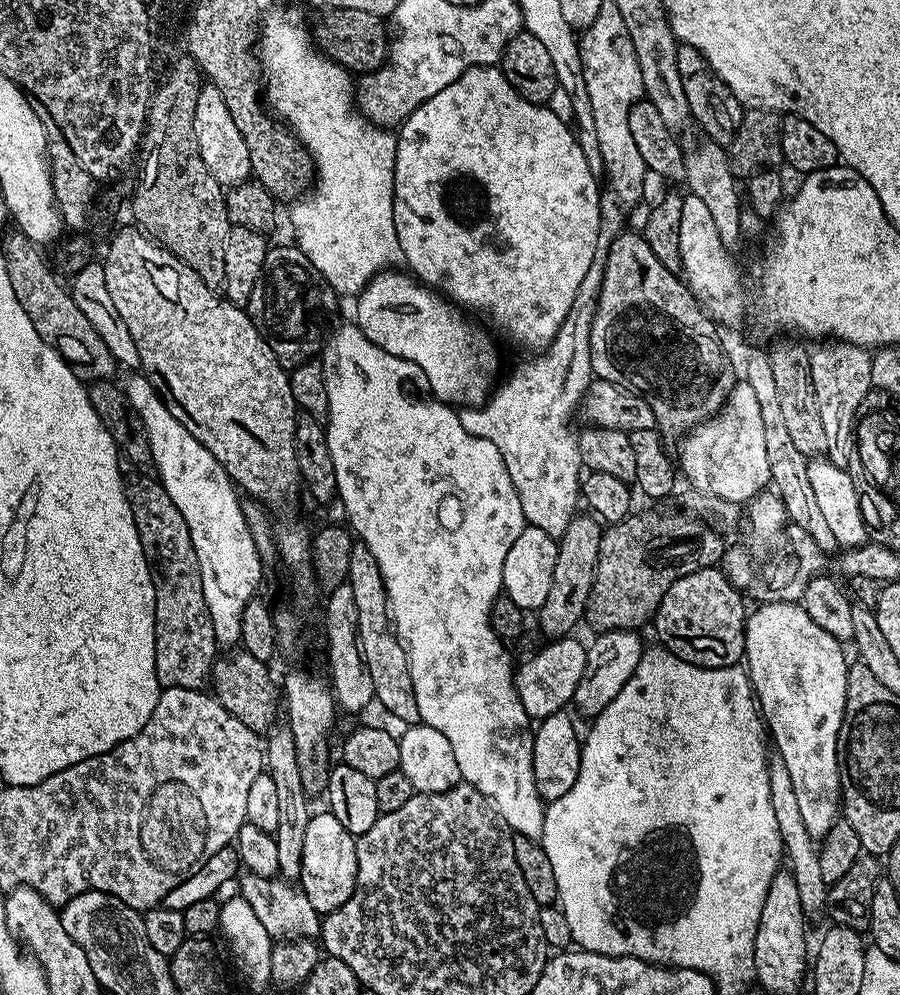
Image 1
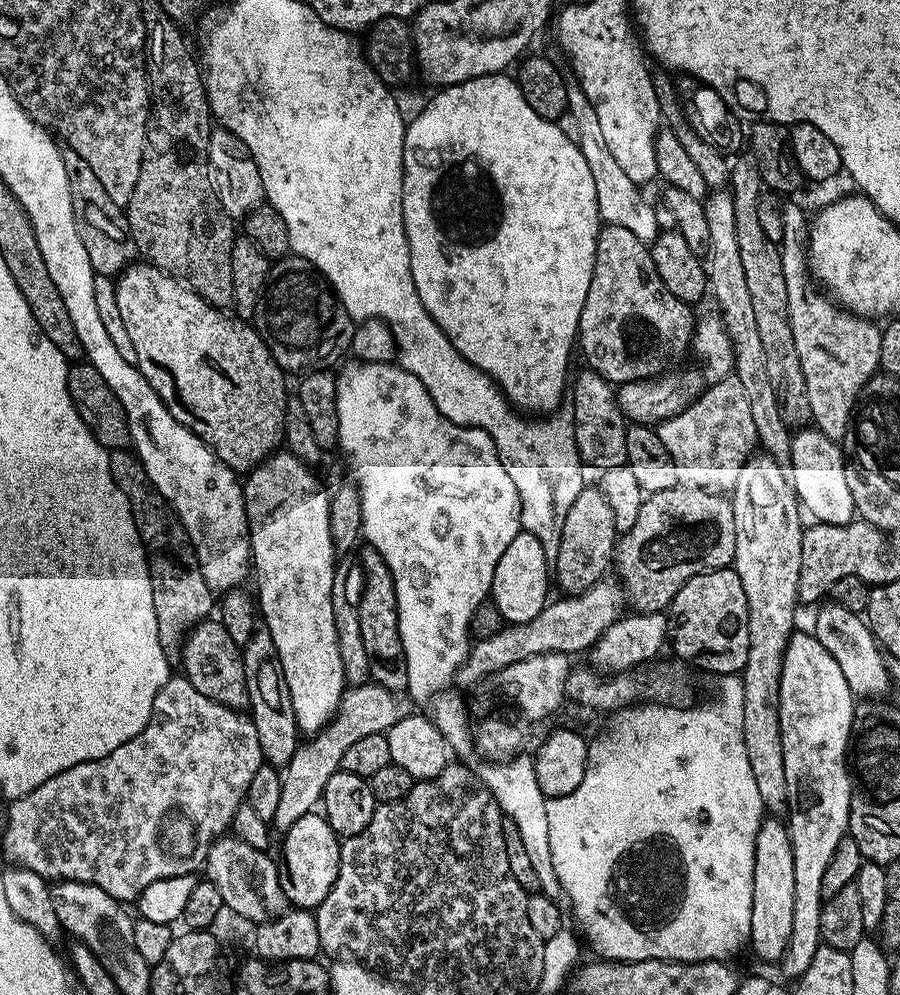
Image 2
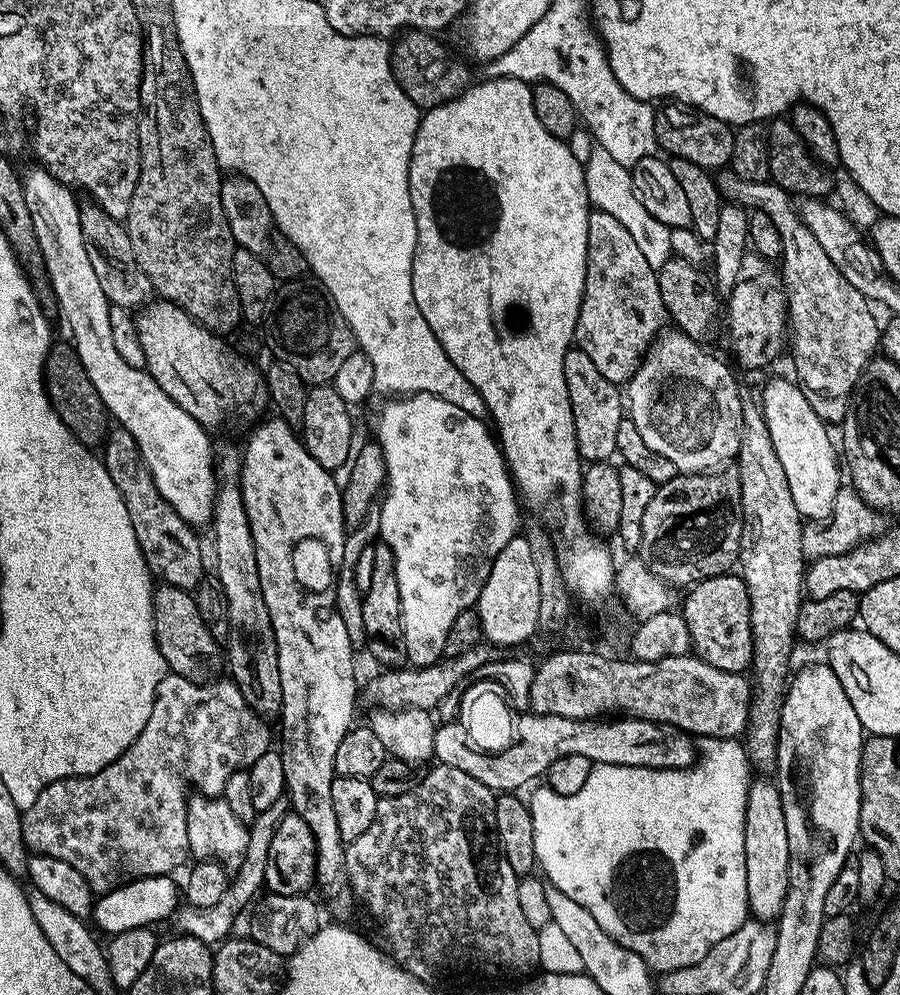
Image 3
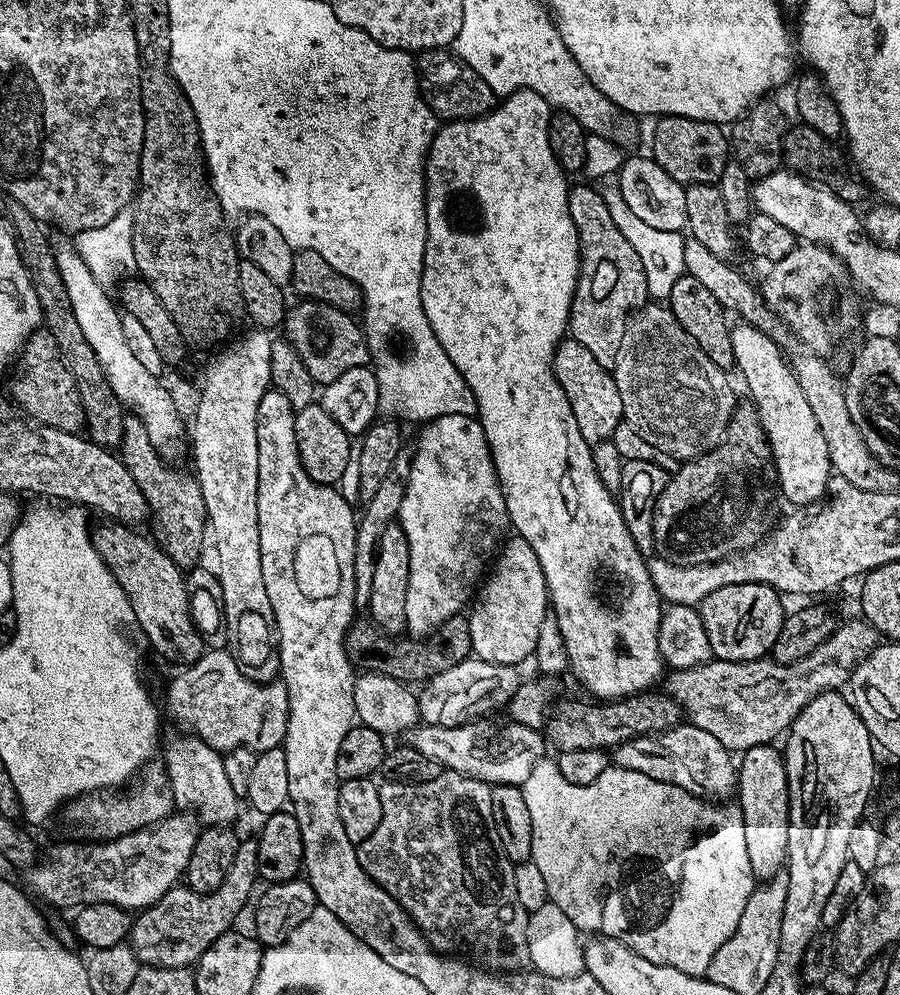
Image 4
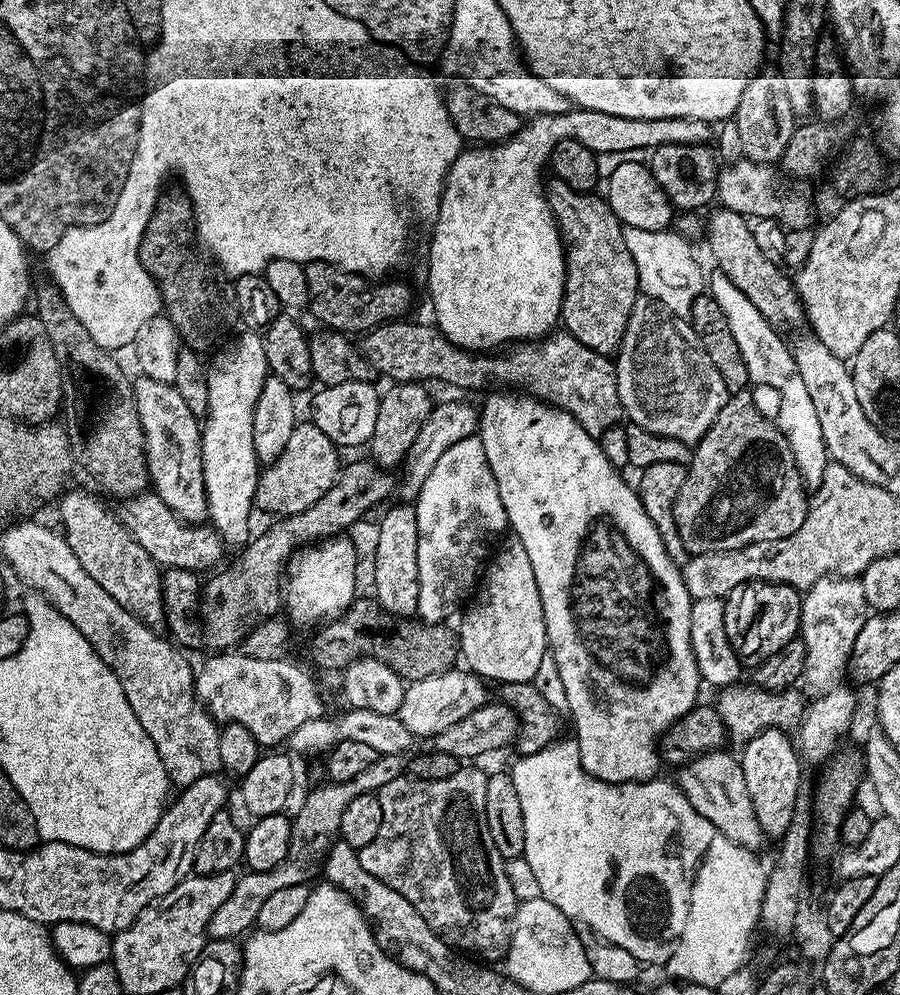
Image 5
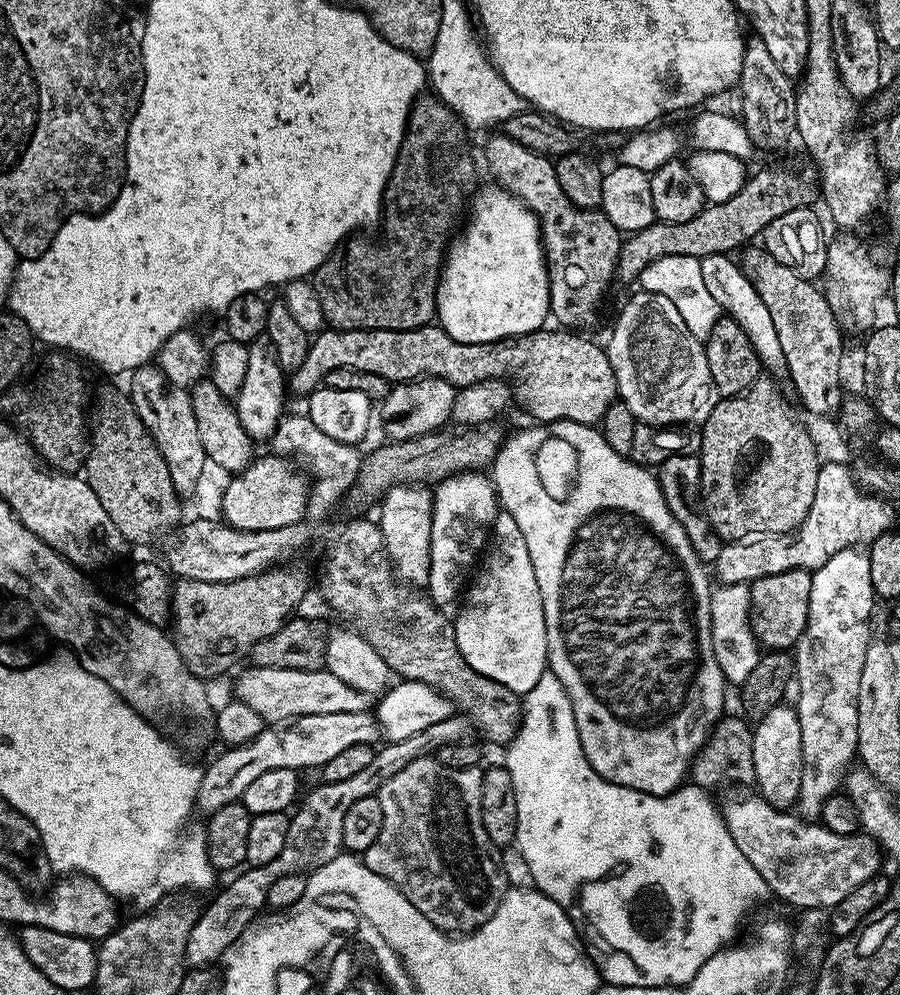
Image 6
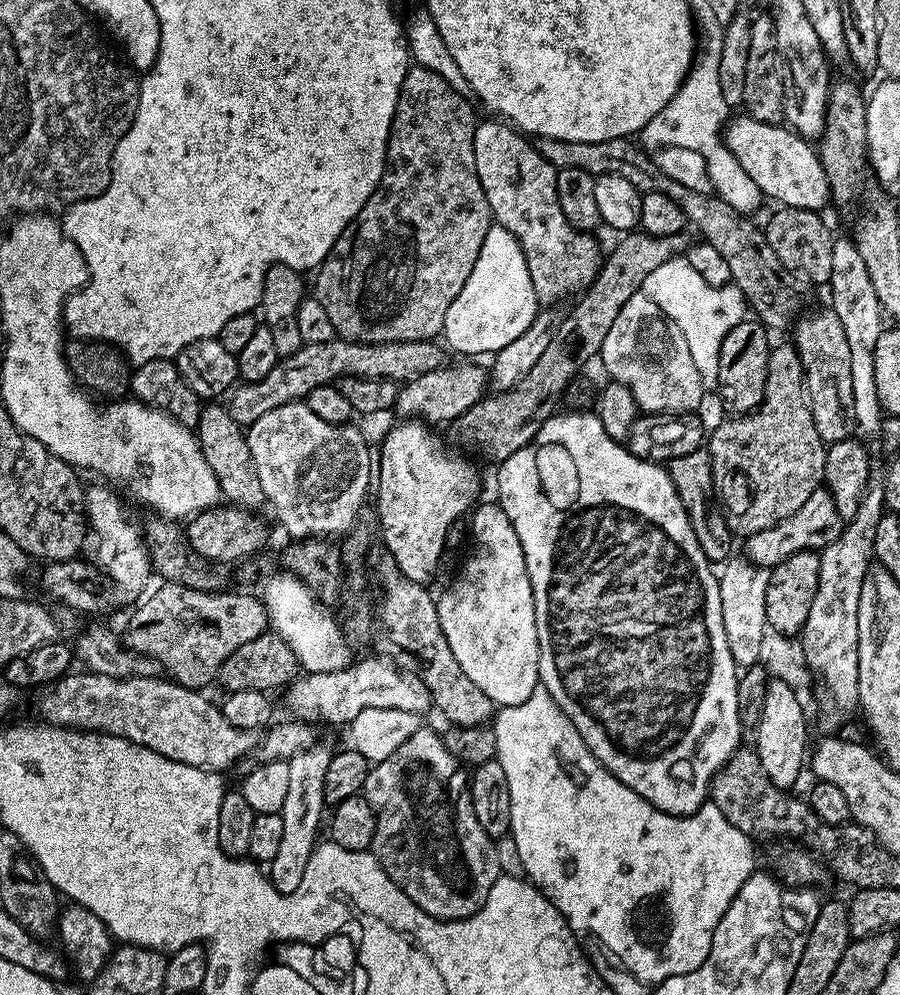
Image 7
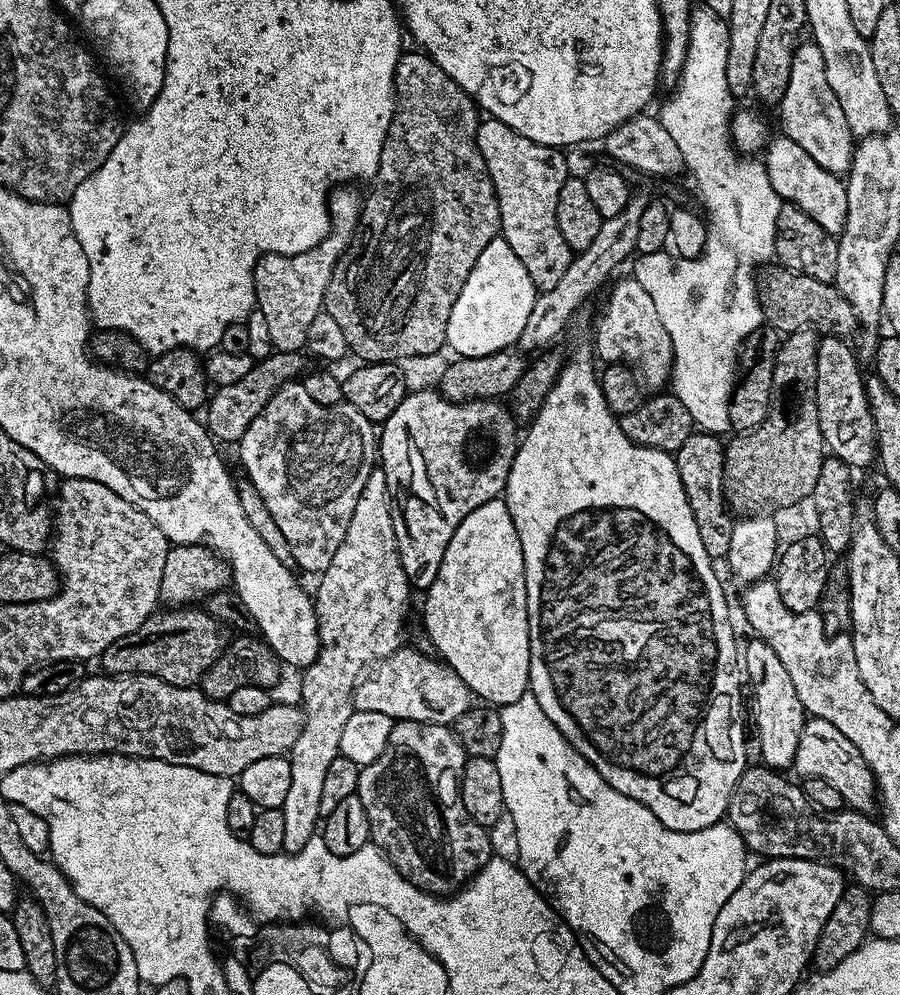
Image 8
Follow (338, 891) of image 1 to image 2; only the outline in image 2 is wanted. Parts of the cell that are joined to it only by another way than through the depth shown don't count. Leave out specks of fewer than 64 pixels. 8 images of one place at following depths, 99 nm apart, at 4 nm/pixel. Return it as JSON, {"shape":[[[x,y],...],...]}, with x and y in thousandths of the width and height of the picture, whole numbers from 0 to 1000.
{"shape":[[[354,815],[333,820],[314,837],[316,868],[313,864],[313,891],[321,910],[349,915],[367,898],[378,873],[379,841],[373,839]]]}

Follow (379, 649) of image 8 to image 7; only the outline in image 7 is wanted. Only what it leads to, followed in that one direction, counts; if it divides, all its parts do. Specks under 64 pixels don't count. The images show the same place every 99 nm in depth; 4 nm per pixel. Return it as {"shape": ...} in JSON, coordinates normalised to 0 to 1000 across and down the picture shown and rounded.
{"shape":[[[356,746],[348,747],[346,752],[336,754],[320,764],[322,772],[322,790],[319,791],[318,804],[310,814],[313,822],[313,846],[309,858],[300,865],[300,883],[302,889],[317,898],[331,894],[340,878],[340,870],[347,861],[347,854],[352,847],[351,838],[358,832],[362,820],[360,791],[362,790],[362,773],[367,770],[370,753]]]}

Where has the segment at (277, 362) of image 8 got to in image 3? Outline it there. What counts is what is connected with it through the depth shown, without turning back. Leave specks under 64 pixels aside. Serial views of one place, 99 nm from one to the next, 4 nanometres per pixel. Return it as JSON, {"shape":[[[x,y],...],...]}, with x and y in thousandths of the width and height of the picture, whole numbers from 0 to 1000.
{"shape":[[[632,350],[627,358],[627,379],[638,416],[640,443],[649,464],[676,464],[686,457],[687,428],[696,421],[696,402],[690,391],[672,380],[647,351]]]}

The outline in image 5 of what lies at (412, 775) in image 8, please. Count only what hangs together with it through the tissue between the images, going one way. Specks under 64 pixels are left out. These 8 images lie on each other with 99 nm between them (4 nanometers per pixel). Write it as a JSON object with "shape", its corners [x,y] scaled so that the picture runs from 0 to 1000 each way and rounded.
{"shape":[[[513,770],[500,782],[463,784],[452,778],[429,786],[420,793],[424,806],[424,831],[420,842],[411,850],[399,853],[402,874],[416,878],[429,890],[442,894],[469,923],[491,941],[504,955],[516,959],[530,957],[551,965],[564,956],[567,930],[570,928],[576,906],[562,883],[560,863],[549,850],[544,830],[540,830],[540,786],[543,777],[529,770]]]}

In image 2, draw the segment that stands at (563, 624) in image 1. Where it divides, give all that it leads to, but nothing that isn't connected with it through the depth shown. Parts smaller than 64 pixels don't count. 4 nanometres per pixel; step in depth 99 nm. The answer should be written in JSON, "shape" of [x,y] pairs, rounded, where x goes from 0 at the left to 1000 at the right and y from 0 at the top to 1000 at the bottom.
{"shape":[[[650,488],[638,501],[633,513],[629,517],[629,525],[624,525],[624,545],[620,549],[620,557],[616,561],[616,587],[623,591],[623,596],[642,599],[656,593],[667,583],[677,578],[682,567],[682,556],[687,546],[687,536],[682,525],[682,513],[678,513],[678,505],[667,495],[666,489]]]}

